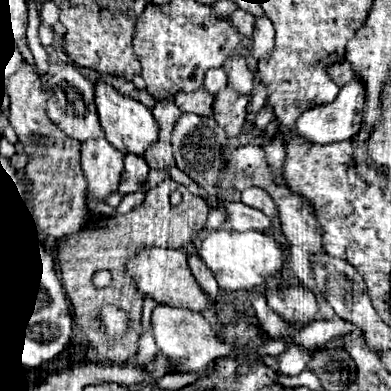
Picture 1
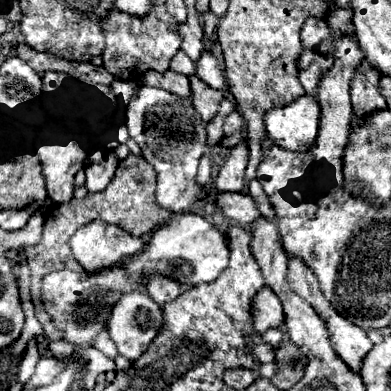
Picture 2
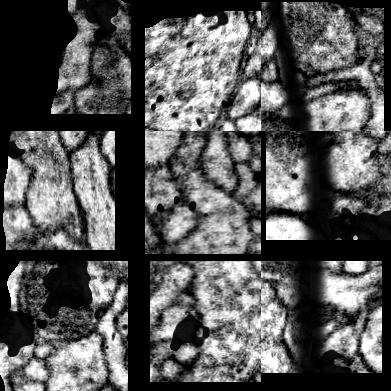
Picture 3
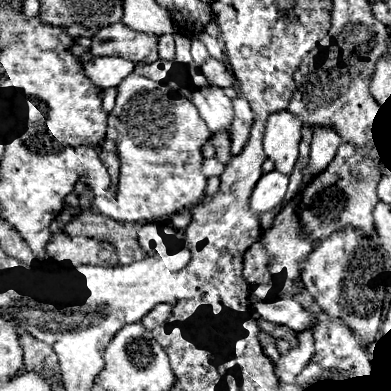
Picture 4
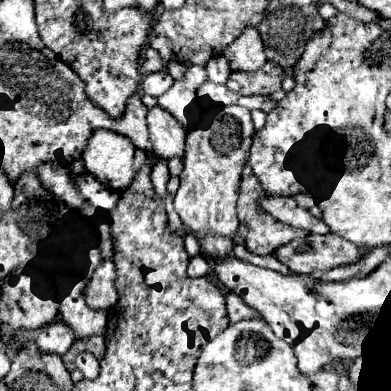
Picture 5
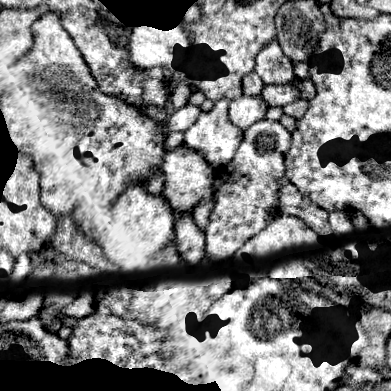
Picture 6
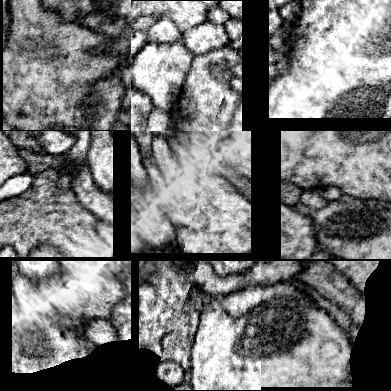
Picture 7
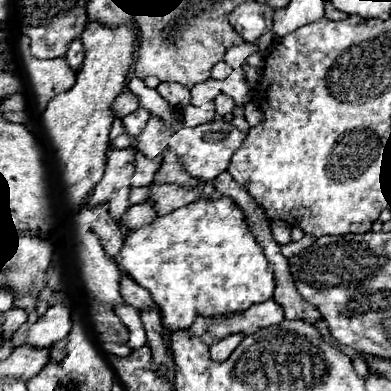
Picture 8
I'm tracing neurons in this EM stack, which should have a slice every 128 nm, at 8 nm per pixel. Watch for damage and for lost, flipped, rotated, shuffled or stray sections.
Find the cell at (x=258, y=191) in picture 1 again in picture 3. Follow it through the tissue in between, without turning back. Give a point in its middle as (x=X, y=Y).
(x=217, y=166)

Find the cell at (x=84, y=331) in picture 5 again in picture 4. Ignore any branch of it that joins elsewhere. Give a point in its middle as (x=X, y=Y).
(x=286, y=251)

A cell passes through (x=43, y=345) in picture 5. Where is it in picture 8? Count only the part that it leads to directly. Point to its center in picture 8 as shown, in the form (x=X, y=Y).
(x=26, y=363)

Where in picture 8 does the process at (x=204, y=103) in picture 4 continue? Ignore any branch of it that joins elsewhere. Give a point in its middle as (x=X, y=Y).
(x=113, y=187)

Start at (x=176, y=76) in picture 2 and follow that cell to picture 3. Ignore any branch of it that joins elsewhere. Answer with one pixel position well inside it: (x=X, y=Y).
(x=268, y=98)

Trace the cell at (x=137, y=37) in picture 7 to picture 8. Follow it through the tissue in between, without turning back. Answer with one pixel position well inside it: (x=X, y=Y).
(x=124, y=104)

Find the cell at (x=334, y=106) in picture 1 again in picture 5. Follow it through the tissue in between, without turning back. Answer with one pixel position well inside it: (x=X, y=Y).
(x=109, y=156)

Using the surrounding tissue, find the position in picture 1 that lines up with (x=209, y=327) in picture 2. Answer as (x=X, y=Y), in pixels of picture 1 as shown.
(x=250, y=340)

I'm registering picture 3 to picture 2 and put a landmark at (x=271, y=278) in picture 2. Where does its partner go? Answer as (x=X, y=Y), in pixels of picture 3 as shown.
(x=176, y=289)

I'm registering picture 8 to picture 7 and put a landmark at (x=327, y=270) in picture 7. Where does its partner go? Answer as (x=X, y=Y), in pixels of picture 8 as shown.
(x=315, y=313)

